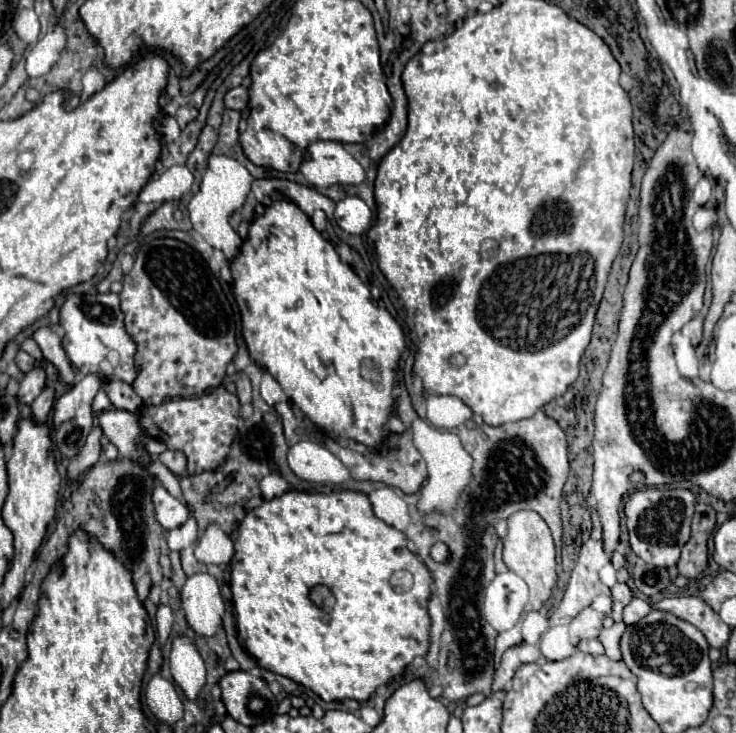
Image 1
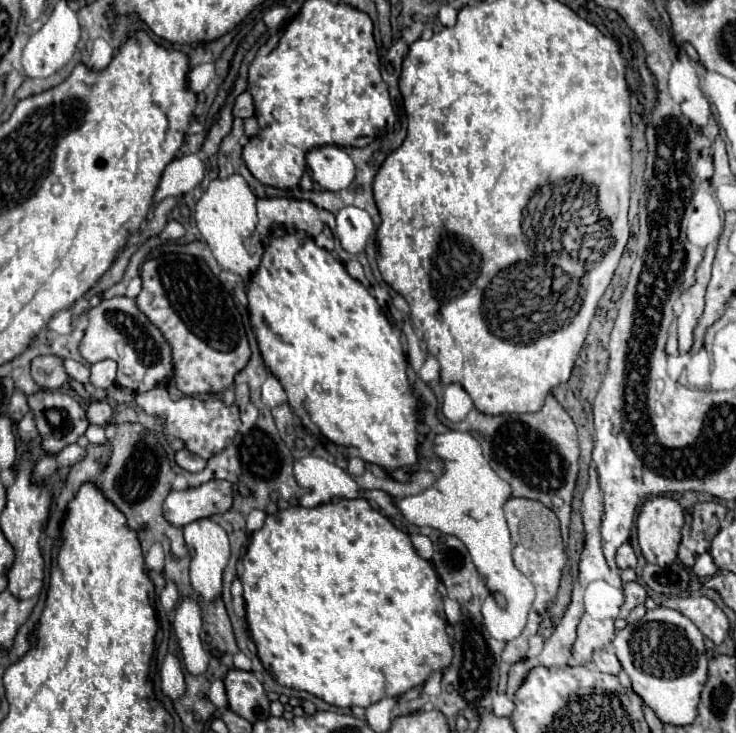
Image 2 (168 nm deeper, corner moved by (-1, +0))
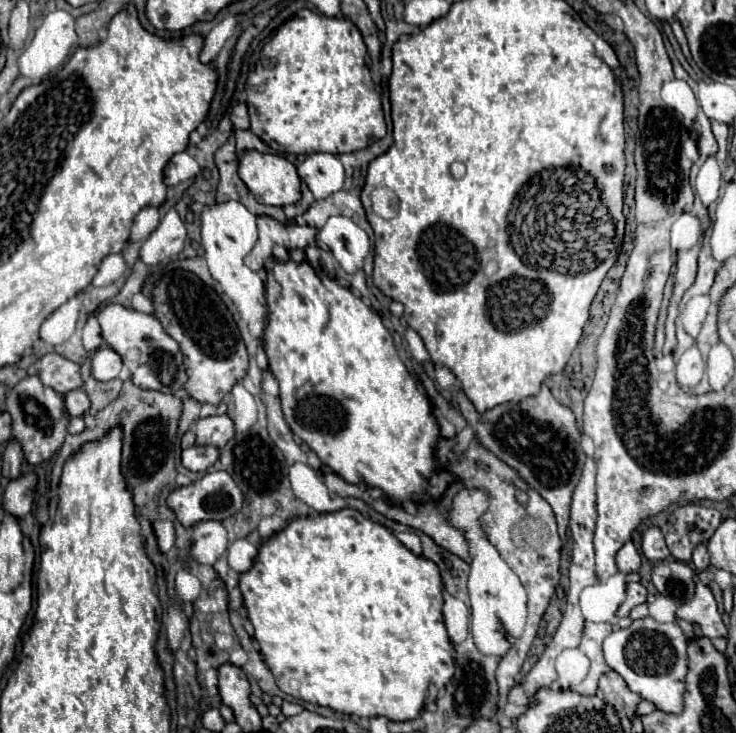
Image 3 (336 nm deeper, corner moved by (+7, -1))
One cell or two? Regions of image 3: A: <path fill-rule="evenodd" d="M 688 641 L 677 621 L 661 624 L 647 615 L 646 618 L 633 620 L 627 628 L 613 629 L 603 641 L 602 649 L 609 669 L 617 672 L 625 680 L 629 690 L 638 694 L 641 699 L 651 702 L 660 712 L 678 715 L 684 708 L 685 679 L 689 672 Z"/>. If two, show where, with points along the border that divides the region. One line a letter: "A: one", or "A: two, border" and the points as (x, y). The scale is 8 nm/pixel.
A: one

